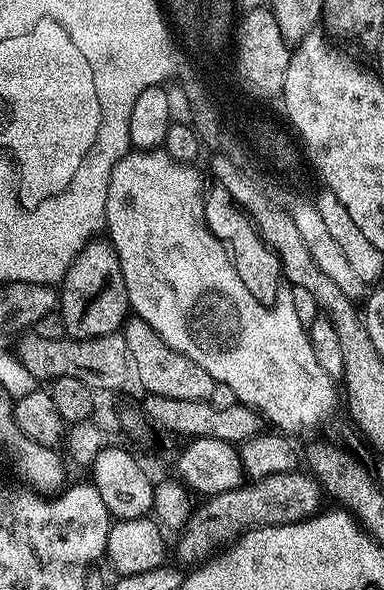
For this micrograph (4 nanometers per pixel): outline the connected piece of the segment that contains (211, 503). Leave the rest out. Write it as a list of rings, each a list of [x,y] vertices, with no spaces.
[[[305,471],[258,477],[241,484],[237,489],[214,493],[202,500],[205,502],[198,509],[196,506],[190,512],[189,520],[179,533],[181,538],[177,541],[176,560],[182,566],[196,567],[236,541],[246,529],[262,525],[294,525],[306,521],[322,508],[321,497],[323,490],[317,478]]]

